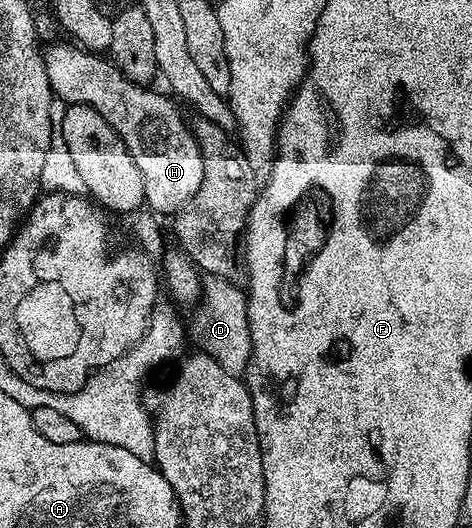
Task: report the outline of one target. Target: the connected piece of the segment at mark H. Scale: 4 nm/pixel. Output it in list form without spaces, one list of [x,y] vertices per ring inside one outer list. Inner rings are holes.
[[[73,42],[65,43],[54,44],[44,52],[51,93],[57,99],[59,96],[66,106],[92,106],[92,110],[96,110],[96,114],[100,114],[100,118],[104,118],[104,122],[108,122],[108,126],[112,126],[112,130],[120,134],[124,146],[128,146],[128,154],[132,154],[132,162],[136,162],[140,169],[140,178],[144,178],[146,208],[163,214],[173,214],[181,210],[194,197],[196,190],[200,190],[200,182],[204,178],[204,158],[200,154],[197,135],[193,131],[190,133],[181,110],[177,108],[179,105],[169,95],[166,97],[153,92],[153,87],[132,82],[105,55],[88,52]]]

